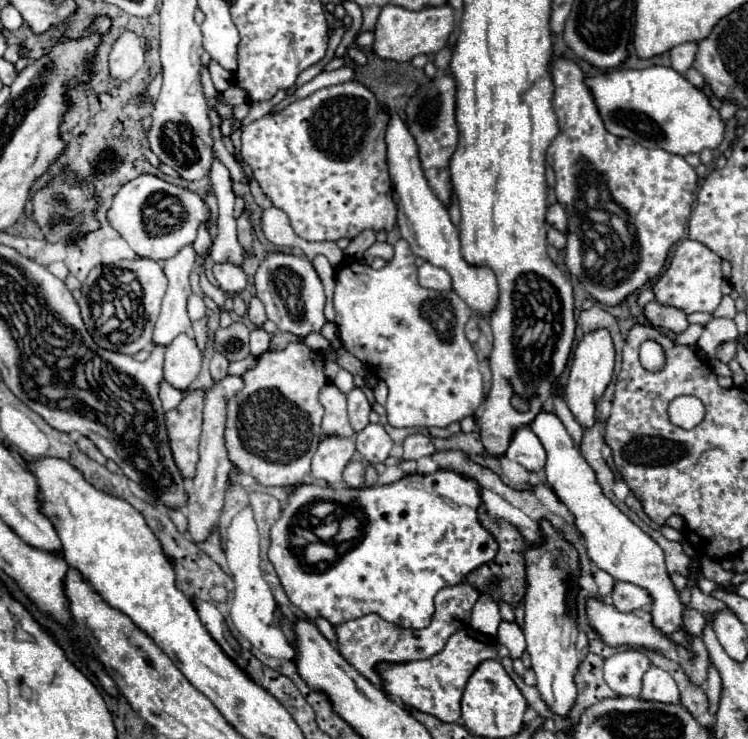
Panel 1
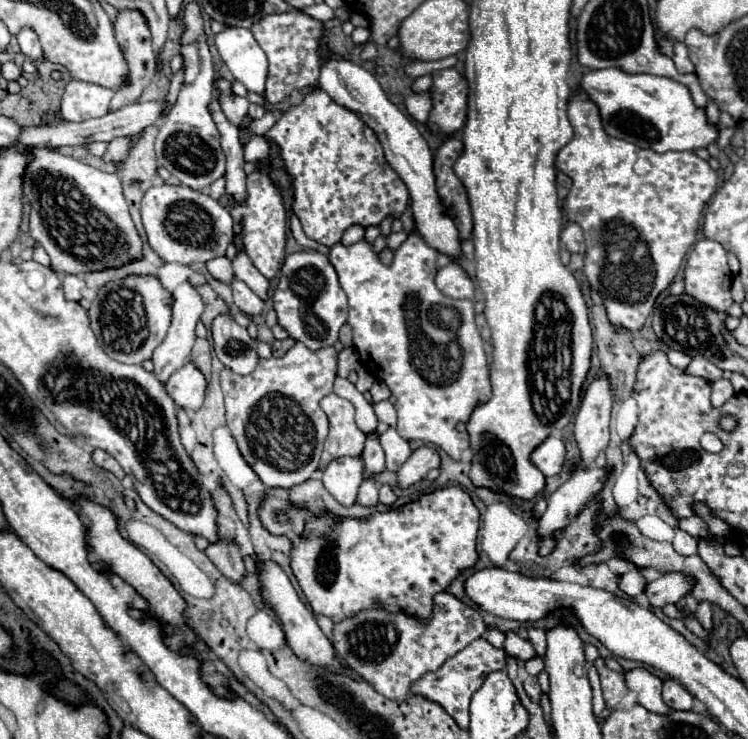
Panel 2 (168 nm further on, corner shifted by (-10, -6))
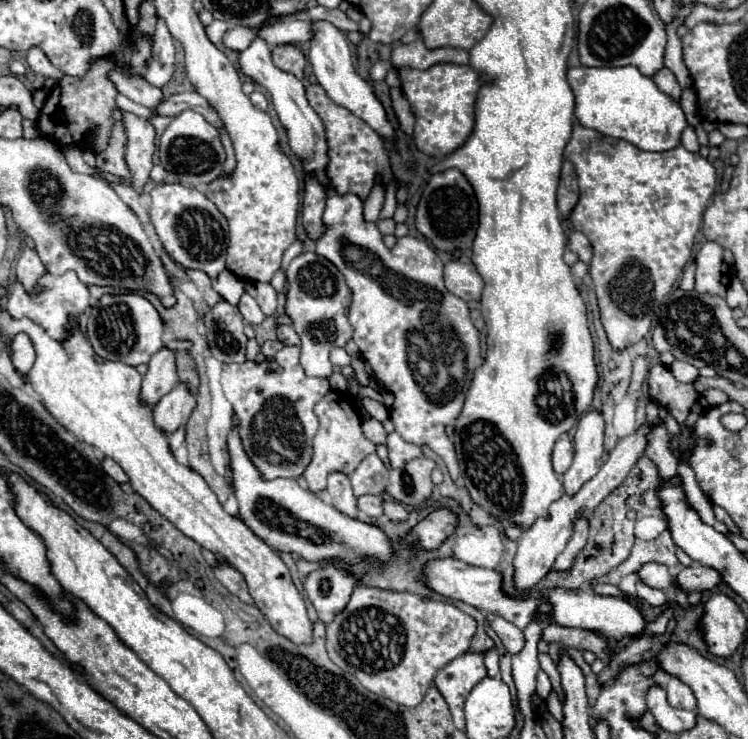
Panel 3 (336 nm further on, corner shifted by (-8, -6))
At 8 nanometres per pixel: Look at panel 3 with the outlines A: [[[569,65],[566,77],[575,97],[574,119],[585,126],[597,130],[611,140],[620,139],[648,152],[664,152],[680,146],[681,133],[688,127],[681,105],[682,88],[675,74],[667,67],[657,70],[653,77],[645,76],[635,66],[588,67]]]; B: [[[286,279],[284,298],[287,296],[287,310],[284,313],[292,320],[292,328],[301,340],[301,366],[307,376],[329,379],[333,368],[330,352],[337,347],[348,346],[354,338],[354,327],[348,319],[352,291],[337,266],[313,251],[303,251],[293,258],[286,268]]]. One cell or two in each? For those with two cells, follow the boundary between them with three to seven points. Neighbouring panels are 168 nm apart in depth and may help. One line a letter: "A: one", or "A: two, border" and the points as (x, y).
A: two, border (652, 77), (652, 81), (678, 103)
B: one

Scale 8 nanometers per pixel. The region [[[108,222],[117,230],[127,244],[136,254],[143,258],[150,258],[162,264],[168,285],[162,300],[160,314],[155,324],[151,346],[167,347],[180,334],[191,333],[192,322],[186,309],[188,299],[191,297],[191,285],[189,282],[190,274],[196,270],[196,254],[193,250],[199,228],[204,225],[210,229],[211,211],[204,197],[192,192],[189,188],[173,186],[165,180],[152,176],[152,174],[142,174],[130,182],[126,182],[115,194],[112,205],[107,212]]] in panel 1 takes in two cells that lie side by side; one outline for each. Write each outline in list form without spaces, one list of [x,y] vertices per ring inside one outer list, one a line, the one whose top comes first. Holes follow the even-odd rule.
[[[142,174],[121,186],[112,200],[107,218],[127,247],[140,257],[163,264],[184,246],[192,245],[202,225],[210,229],[211,211],[204,197],[189,188],[173,186],[152,174]]]
[[[187,245],[176,256],[163,262],[162,270],[164,270],[165,277],[167,277],[168,285],[162,300],[160,314],[155,324],[151,346],[167,347],[180,334],[191,333],[192,322],[186,306],[192,293],[189,278],[192,271],[196,270],[196,258],[198,258],[198,254],[193,250],[193,245]]]

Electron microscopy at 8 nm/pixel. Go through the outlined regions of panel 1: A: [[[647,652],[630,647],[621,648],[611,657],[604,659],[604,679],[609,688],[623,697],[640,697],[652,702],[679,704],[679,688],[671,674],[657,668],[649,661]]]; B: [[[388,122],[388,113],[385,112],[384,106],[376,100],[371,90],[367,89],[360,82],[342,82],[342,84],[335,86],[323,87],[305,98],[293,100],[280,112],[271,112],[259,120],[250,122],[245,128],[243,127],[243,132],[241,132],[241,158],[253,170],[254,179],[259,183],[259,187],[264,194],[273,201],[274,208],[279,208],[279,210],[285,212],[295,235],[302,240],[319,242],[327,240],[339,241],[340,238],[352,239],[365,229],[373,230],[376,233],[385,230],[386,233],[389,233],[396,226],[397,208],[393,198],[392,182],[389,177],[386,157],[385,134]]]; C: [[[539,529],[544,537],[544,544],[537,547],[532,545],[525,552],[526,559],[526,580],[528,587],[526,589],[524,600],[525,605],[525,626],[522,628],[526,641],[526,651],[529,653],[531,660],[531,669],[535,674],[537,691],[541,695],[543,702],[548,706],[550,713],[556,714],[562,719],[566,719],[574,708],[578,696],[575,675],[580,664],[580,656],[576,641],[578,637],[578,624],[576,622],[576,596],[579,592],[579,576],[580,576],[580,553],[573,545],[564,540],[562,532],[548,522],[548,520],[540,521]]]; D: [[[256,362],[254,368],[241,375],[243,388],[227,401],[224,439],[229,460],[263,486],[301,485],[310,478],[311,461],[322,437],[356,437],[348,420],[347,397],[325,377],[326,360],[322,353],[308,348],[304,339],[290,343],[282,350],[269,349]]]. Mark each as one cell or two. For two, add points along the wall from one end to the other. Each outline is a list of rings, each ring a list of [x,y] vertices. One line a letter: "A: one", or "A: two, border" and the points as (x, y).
A: two, border (651, 664), (642, 675), (640, 696)
B: one
C: one
D: two, border (328, 381), (318, 391), (317, 397), (318, 402), (323, 408), (320, 426), (322, 436)

